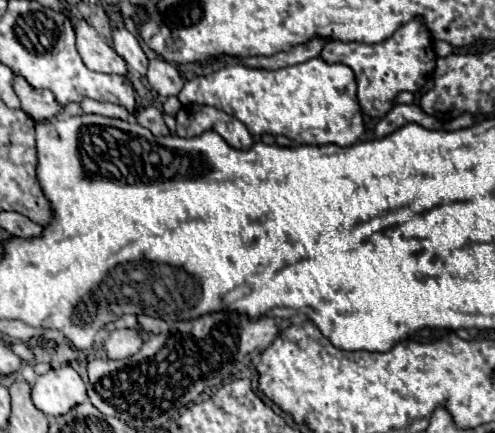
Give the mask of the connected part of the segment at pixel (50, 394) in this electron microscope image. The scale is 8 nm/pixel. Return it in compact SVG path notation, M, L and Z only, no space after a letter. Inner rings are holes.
M72 366L52 368L32 386L34 406L46 416L62 416L86 400L86 386Z

